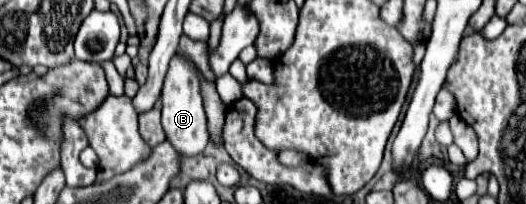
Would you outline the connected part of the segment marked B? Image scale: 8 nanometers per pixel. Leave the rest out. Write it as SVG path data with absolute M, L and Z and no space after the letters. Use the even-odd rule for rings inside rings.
M175 55L169 63L161 101L163 101L161 123L163 123L165 137L173 145L173 149L181 157L195 157L195 155L203 153L203 149L209 143L209 131L207 131L207 117L205 117L205 109L203 109L203 97L199 91L199 79L197 79L195 67L191 63L187 63L181 55Z

